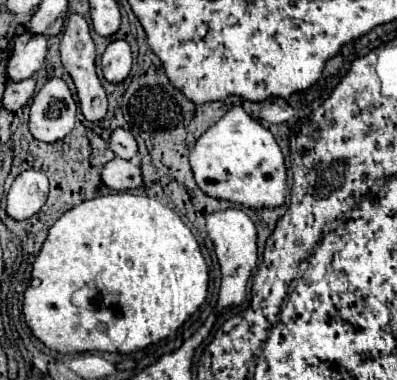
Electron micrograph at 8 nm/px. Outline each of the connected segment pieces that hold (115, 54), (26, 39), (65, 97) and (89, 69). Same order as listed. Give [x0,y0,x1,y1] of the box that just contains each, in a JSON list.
[[102,40,132,82],[6,32,48,82],[28,78,76,142],[60,14,106,120]]

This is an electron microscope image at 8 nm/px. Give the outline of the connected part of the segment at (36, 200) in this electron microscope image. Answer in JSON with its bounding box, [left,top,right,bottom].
[6,170,48,220]

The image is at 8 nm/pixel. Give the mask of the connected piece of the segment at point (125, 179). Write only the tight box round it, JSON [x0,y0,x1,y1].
[102,158,142,190]

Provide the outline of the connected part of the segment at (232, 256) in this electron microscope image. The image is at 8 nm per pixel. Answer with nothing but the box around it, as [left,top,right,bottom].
[206,208,258,310]

